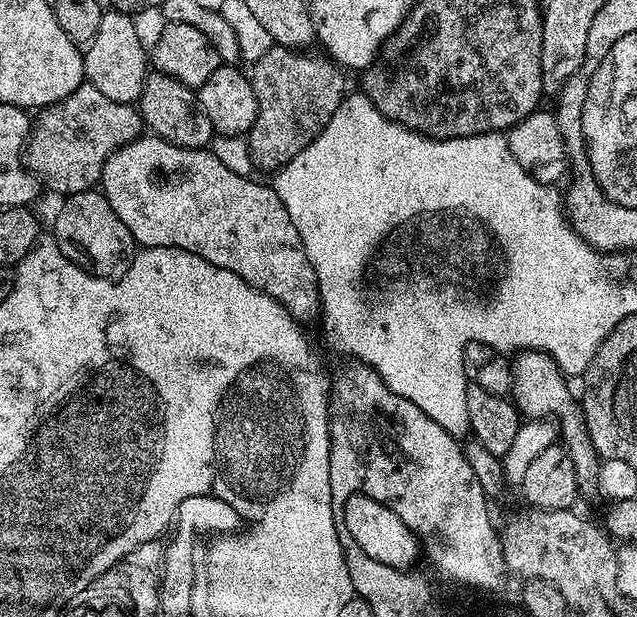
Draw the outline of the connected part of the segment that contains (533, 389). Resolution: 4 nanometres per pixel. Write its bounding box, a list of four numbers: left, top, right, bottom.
[512,351,600,482]

